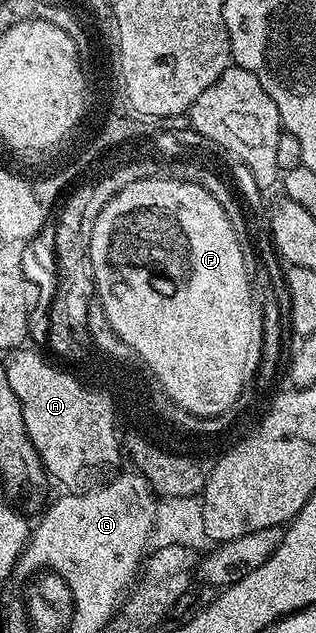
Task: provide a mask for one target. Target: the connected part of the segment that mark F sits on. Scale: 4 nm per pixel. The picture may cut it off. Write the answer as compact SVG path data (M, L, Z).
M157 175L138 179L138 183L130 183L130 187L122 187L122 191L118 191L118 195L114 195L114 199L110 199L106 207L102 207L90 240L89 257L93 261L96 277L94 293L110 321L110 326L129 345L131 352L136 357L140 356L152 368L153 375L160 380L159 388L173 402L175 408L180 411L185 409L186 414L192 417L197 413L216 413L216 410L228 406L236 393L240 392L240 387L248 379L249 373L252 373L259 353L260 318L253 313L252 305L249 304L248 284L244 279L240 251L236 248L231 226L230 219L226 219L226 212L222 209L222 203L218 203L218 199L210 195L210 191L193 181L181 181L171 175Z

